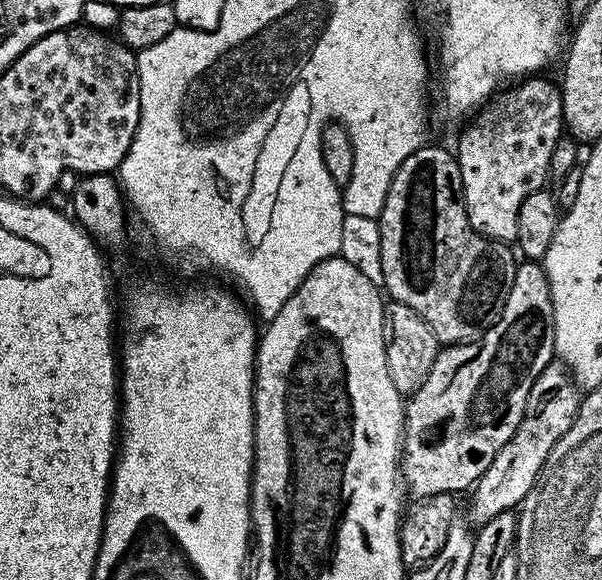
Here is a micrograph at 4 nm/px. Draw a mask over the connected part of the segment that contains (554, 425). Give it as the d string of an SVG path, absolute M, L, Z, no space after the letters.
M550 364L537 377L535 384L531 384L527 408L523 412L523 420L519 420L519 428L515 428L515 436L511 436L511 440L499 448L495 460L487 464L487 472L483 472L476 486L472 487L469 518L474 527L487 524L487 520L499 516L499 512L516 511L520 507L521 501L537 482L547 456L551 456L551 448L555 448L555 444L563 440L563 432L571 428L581 400L582 395L557 364Z

